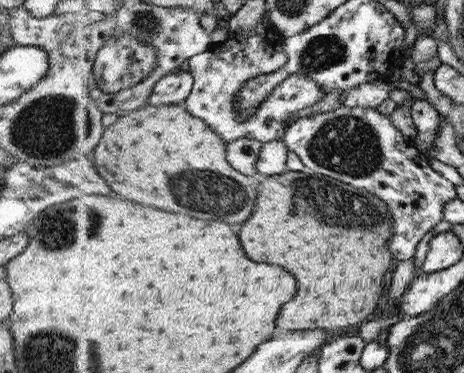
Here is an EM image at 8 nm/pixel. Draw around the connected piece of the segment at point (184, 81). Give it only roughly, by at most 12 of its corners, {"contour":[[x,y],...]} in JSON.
{"contour":[[176,71],[156,85],[149,103],[185,104],[195,86],[191,71]]}

